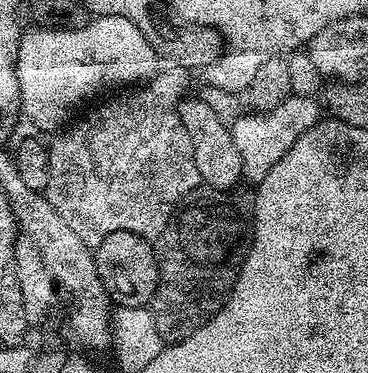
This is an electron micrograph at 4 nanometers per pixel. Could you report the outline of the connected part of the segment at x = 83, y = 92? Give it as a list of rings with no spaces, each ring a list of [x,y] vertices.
[[[98,16],[76,31],[46,30],[22,40],[17,66],[22,114],[47,131],[62,128],[86,99],[115,87],[150,81],[163,69],[160,52],[125,17]]]

